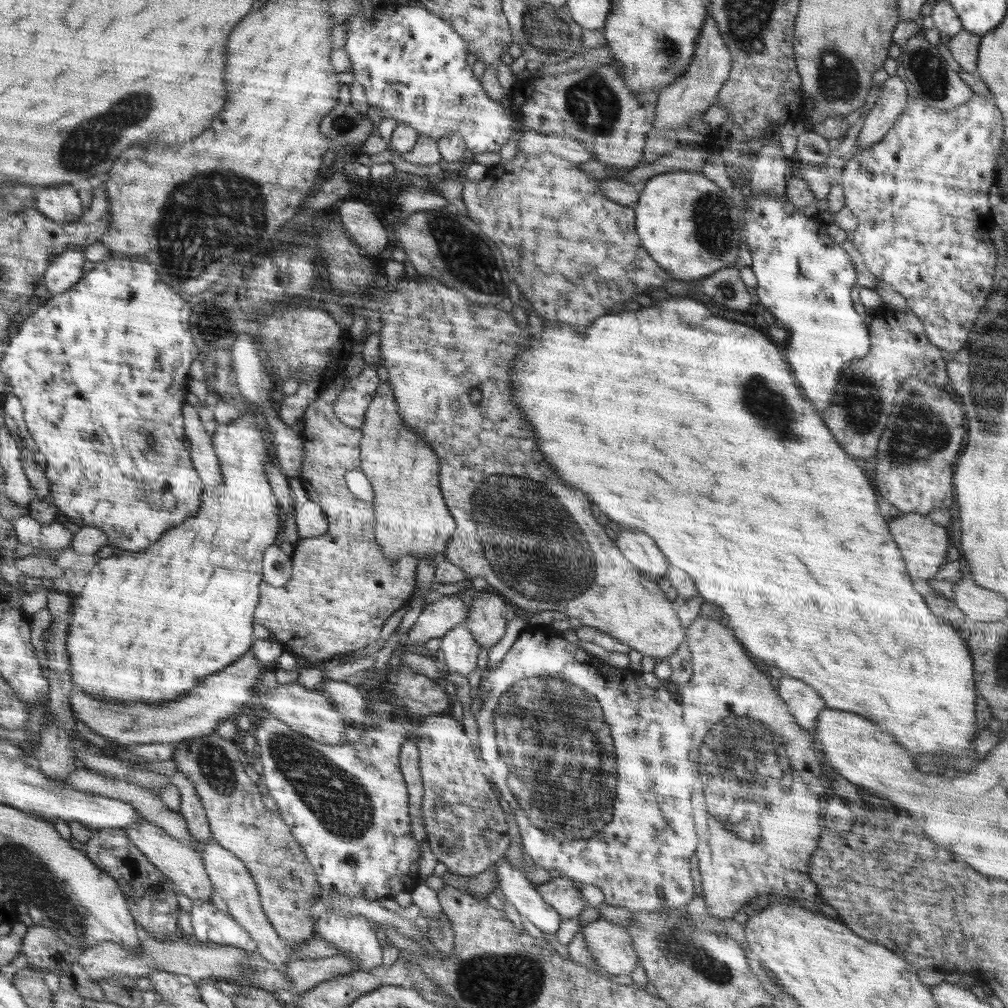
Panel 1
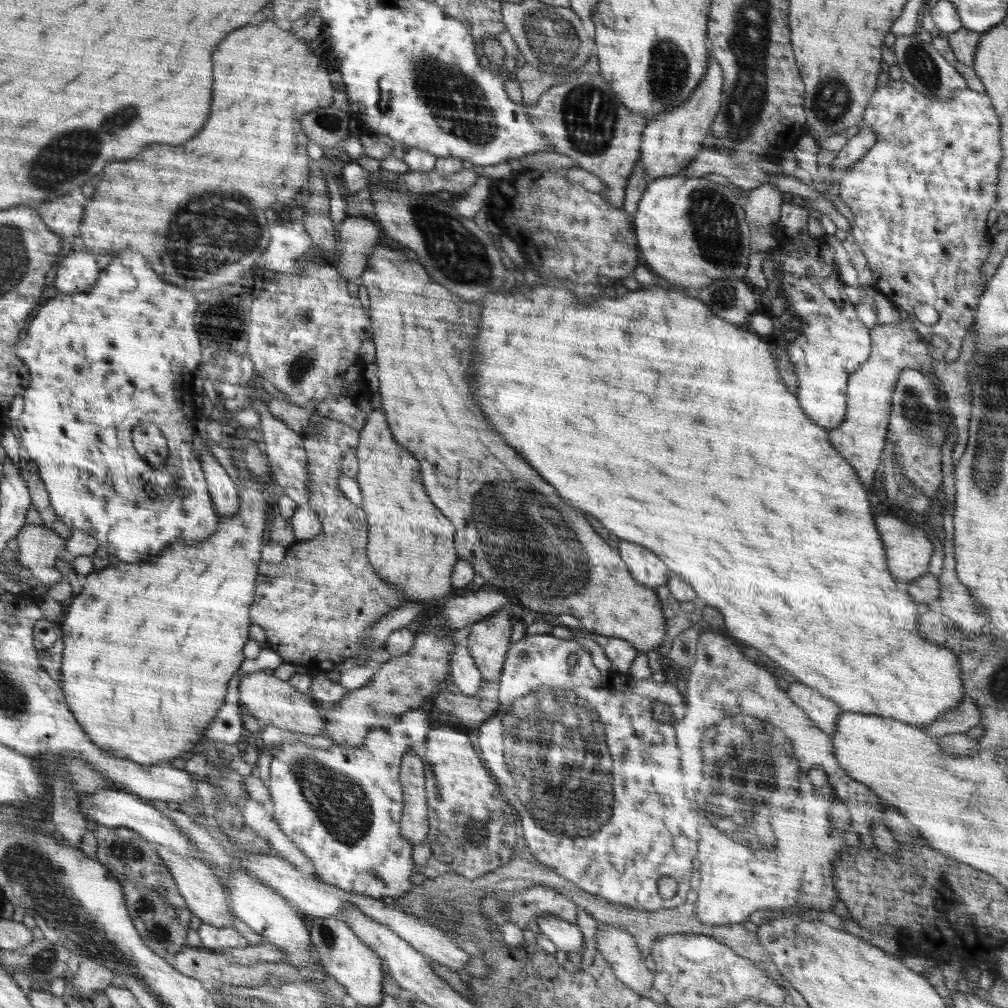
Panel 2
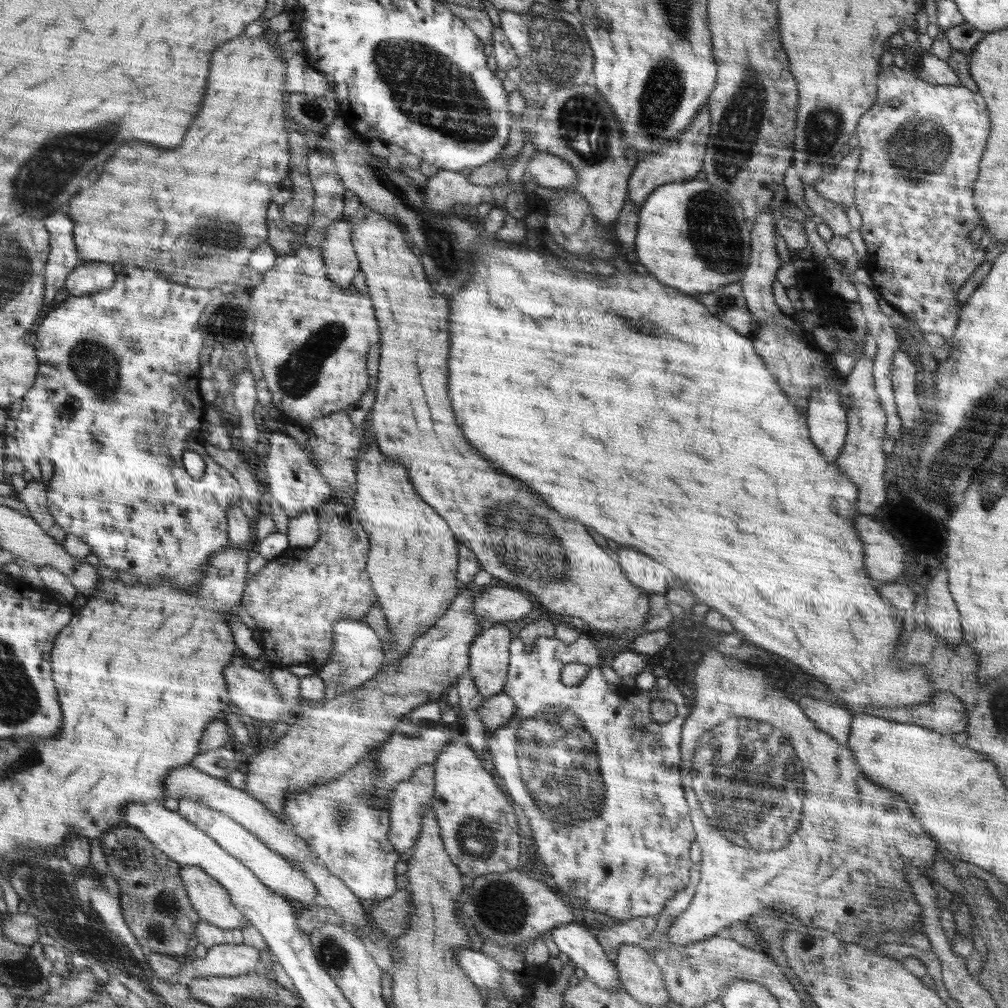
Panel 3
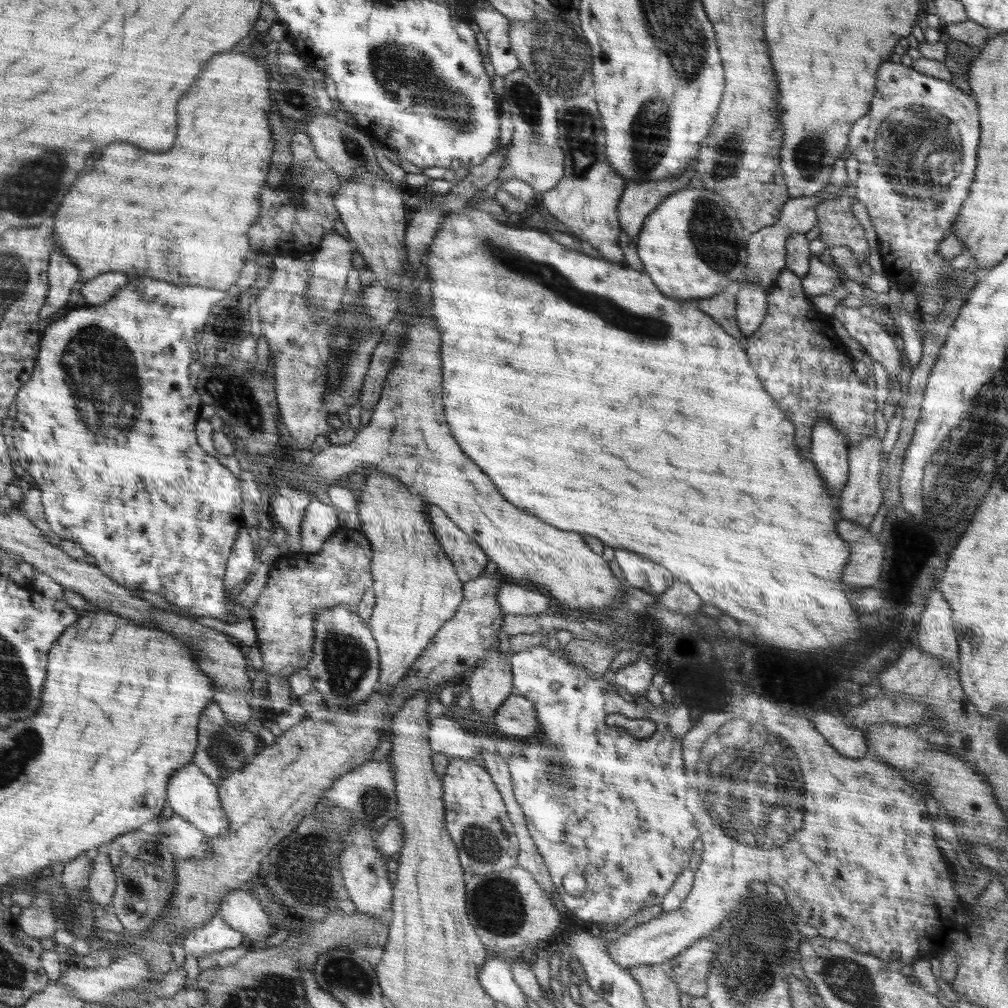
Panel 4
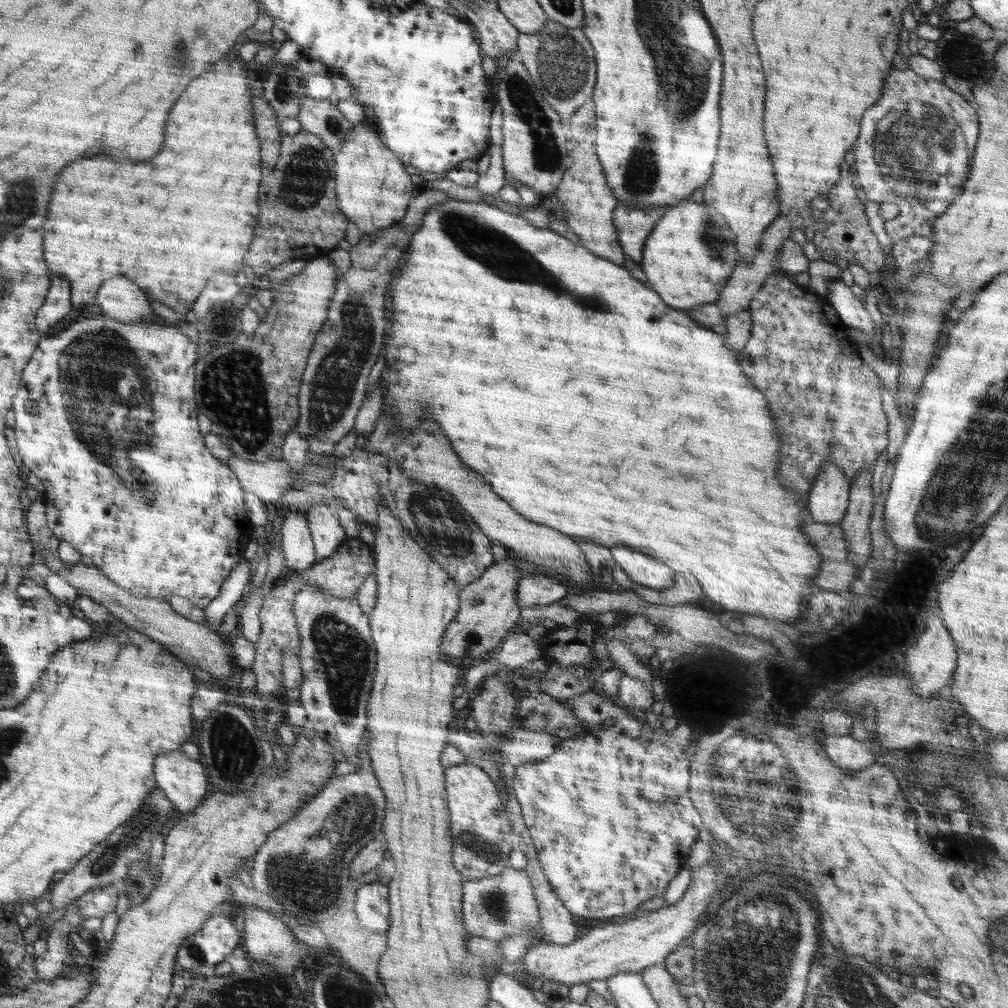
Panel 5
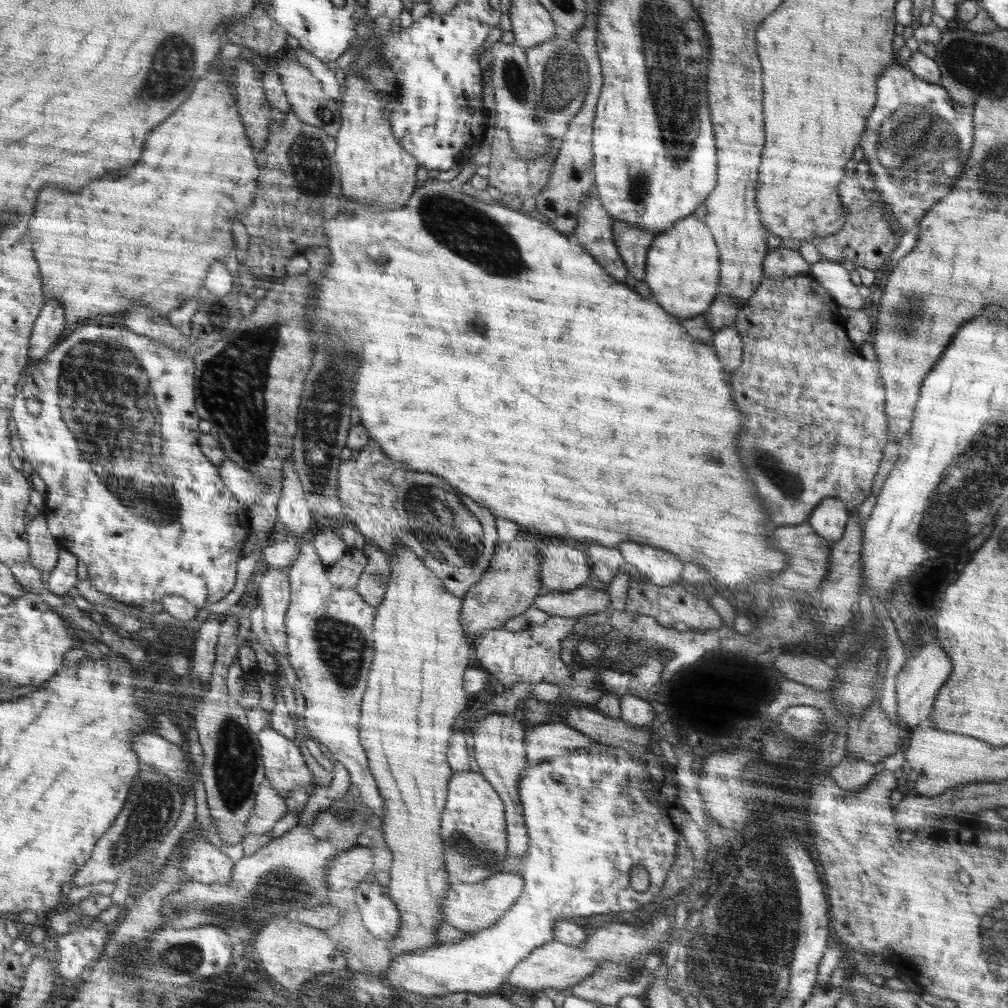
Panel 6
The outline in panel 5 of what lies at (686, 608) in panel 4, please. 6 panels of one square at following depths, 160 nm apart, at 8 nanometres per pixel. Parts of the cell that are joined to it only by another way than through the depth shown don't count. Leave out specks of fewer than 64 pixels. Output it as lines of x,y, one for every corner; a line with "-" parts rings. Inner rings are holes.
684,572
675,573
673,585
668,588
656,590
633,583
631,590
649,603
668,606
687,605
704,596
696,578

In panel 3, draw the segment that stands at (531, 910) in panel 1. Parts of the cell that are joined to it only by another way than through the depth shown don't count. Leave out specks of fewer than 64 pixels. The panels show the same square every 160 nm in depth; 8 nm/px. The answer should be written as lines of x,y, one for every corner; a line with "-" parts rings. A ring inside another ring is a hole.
580,923
559,924
550,932
559,952
567,954
576,968
586,972
588,979
603,989
623,988
615,963
608,960
597,937
585,926

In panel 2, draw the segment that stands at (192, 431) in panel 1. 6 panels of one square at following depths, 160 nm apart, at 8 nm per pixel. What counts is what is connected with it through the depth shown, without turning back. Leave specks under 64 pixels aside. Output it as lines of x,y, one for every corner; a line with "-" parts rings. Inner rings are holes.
204,449
199,450
199,453
201,469
216,514
220,517
234,516
239,507
238,496
240,493
238,493
237,486
210,451

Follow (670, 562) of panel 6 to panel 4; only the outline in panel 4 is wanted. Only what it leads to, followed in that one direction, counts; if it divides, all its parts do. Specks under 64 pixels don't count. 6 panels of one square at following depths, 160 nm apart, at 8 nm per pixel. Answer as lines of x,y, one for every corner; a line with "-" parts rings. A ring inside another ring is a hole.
615,549
613,559
618,562
627,582
648,594
662,594
675,580
667,568
630,550

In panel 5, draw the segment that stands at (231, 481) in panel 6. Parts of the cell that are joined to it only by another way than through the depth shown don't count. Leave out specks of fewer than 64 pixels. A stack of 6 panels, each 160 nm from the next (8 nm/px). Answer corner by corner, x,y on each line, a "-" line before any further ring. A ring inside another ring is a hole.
233,455
228,466
239,476
244,490
256,495
260,501
280,501
295,482
290,463
282,461
254,462

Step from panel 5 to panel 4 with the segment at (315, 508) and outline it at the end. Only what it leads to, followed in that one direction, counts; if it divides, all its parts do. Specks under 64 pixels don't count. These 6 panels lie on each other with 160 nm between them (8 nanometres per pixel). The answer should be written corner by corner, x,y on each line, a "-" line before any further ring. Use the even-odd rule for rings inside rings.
312,495
299,530
303,552
317,553
339,525
336,508

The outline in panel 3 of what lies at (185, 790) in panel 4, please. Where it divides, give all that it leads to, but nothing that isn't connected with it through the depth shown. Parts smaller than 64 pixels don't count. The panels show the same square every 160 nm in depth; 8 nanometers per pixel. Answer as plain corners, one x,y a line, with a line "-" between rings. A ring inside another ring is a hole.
180,798
178,811
188,822
202,830
208,837
218,843
228,854
247,866
269,889
279,895
287,896
300,901
304,907
315,904
317,890
315,884
303,873
302,870
293,867
281,854
274,852
262,843
254,834
237,824
226,814
212,810
201,802
194,802
186,798

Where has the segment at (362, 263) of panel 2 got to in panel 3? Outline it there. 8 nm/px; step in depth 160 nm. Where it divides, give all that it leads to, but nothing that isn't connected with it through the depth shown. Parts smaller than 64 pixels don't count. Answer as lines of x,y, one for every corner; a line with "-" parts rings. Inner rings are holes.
341,219
340,222
334,222
334,224
328,226
325,238
320,247
321,254
326,262
327,275
330,282
344,289
353,284
355,274
360,271
360,262
353,248
351,242
352,236
350,235
352,235
351,222

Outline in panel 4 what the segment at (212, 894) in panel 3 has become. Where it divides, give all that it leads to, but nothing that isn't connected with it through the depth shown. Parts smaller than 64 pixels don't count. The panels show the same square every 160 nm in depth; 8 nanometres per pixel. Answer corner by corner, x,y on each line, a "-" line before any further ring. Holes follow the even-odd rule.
236,887
219,902
216,915
234,930
243,931
252,942
252,948
265,947
265,940
276,933
277,927
270,922
258,899
252,898
248,887

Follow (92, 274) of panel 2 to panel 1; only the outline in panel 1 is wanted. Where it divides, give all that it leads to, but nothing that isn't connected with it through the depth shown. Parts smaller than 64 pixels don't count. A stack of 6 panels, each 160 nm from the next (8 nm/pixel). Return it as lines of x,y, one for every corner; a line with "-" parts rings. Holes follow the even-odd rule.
70,248
61,254
52,255
42,278
47,292
55,295
75,287
84,278
84,262
84,252
79,248

